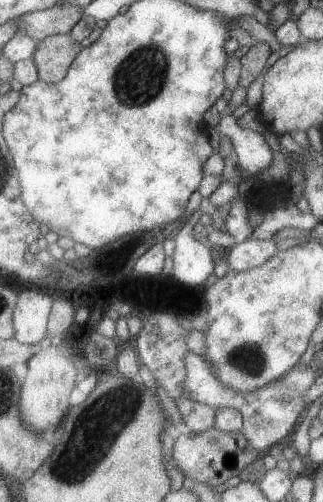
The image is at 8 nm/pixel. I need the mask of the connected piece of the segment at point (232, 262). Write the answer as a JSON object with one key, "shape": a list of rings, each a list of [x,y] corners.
{"shape":[[[251,237],[226,251],[225,260],[231,271],[248,271],[262,266],[268,258],[279,252],[272,239],[252,239]]]}

